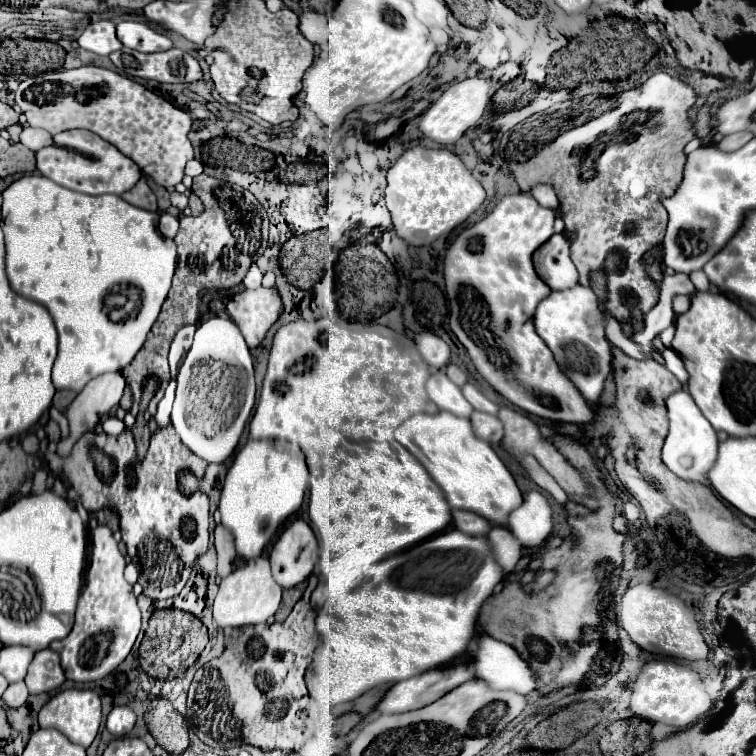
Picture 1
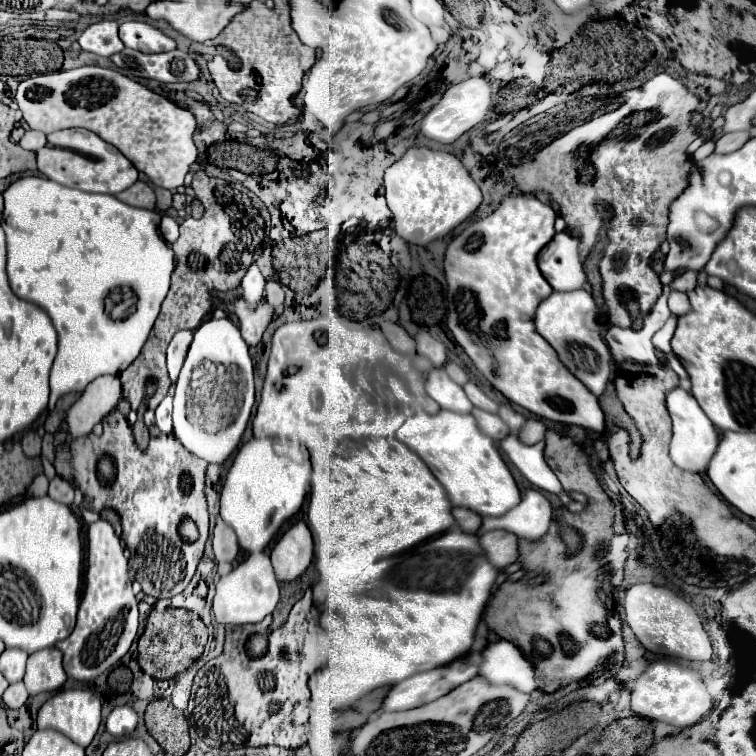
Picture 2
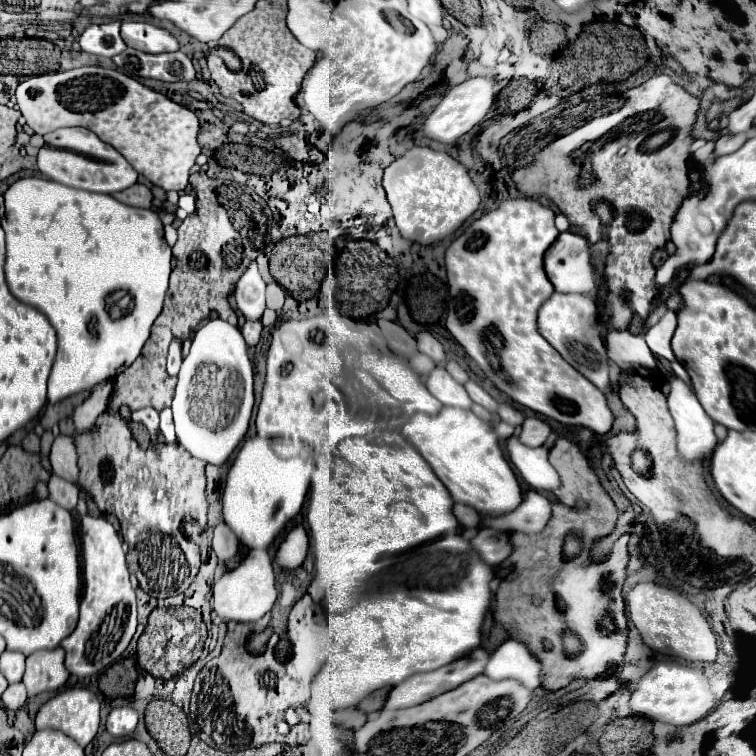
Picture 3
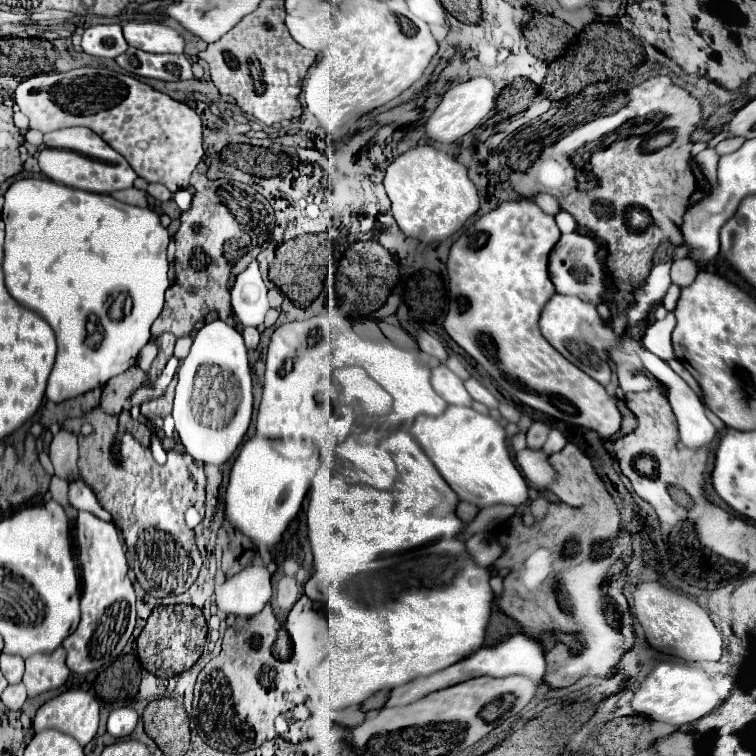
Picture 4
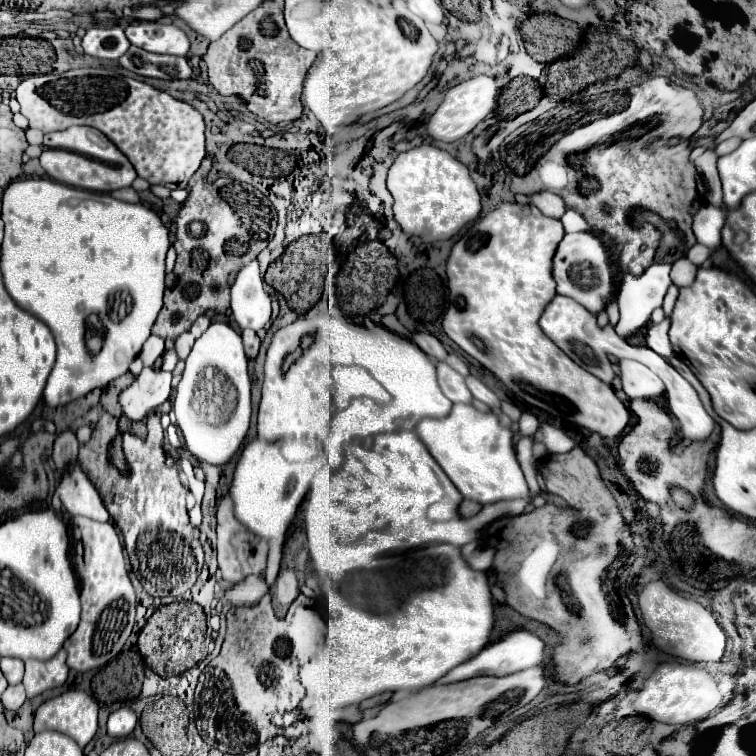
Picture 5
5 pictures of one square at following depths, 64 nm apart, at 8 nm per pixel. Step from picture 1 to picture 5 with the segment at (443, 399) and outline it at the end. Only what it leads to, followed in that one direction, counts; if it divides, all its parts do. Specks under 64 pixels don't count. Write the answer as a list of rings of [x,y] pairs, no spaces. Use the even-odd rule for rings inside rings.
[[[438,362],[438,382],[442,392],[454,402],[462,402],[462,404],[472,404],[472,394],[464,384],[464,376],[458,374],[452,366],[448,366],[446,362]]]

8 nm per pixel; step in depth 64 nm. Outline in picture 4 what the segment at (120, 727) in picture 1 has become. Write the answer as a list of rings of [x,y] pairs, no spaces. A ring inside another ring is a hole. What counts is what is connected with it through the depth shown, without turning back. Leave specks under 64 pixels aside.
[[[130,706],[116,708],[108,716],[108,734],[112,734],[114,738],[130,736],[132,730],[136,728],[136,722],[138,722],[138,714],[134,708]]]

